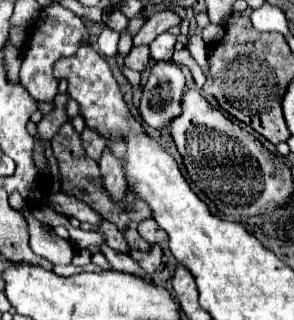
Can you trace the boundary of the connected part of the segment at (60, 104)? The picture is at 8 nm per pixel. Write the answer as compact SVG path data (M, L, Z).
M67 93L57 95L55 101L53 101L53 103L55 103L53 113L45 115L43 121L37 125L39 135L41 135L43 139L51 139L51 137L59 131L59 127L61 127L65 121L69 121L69 117L67 117L67 101L69 101L69 95L67 95Z

